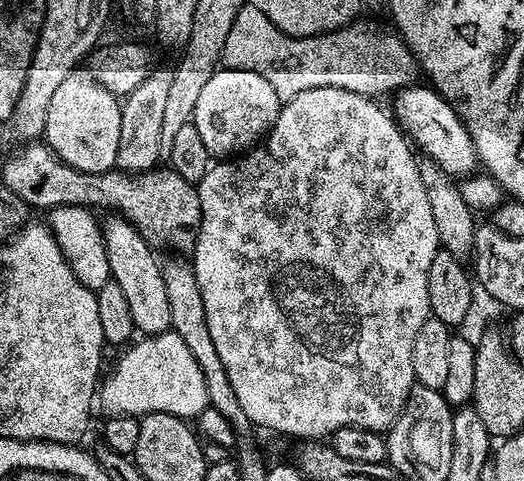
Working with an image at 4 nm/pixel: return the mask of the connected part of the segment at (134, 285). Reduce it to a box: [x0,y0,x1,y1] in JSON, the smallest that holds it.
[100,215,171,335]

